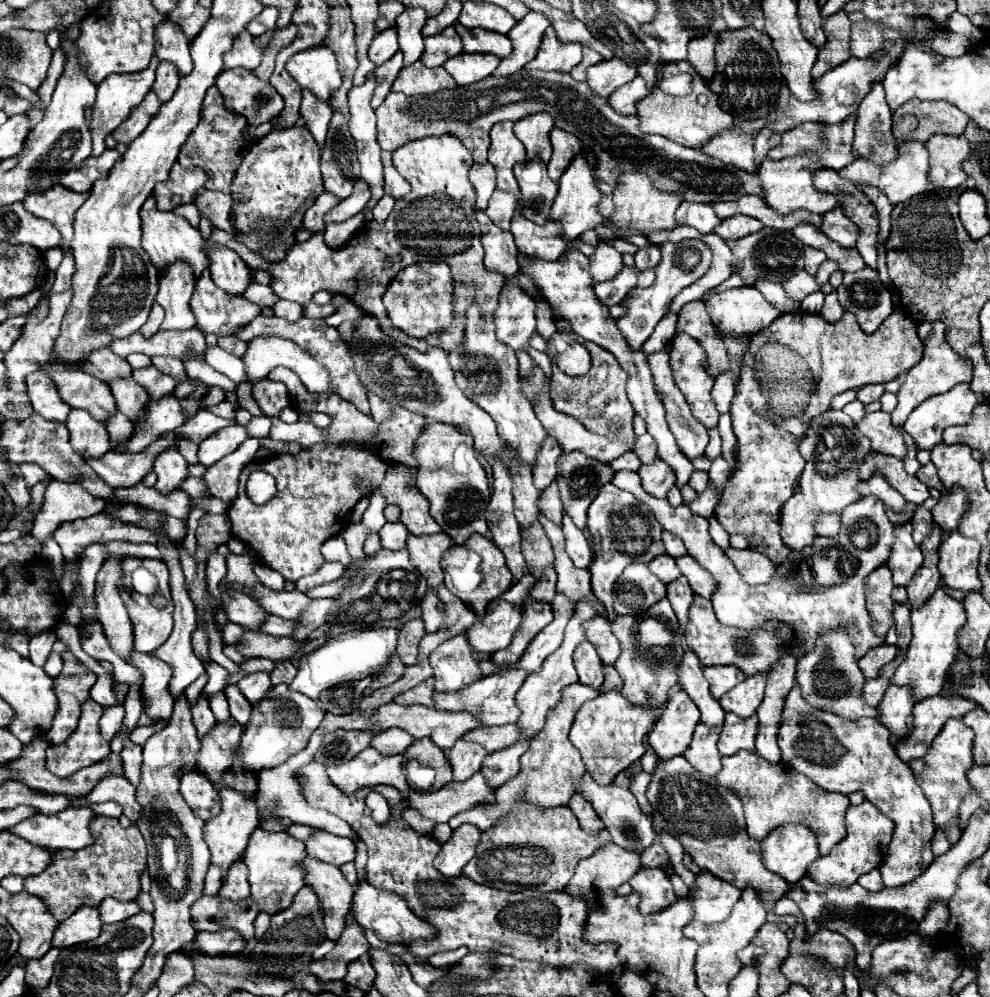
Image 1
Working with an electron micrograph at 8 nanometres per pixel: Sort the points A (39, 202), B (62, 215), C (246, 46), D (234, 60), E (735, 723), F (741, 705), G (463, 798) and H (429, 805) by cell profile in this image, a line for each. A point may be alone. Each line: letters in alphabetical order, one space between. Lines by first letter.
A B
C D
E
F
G H

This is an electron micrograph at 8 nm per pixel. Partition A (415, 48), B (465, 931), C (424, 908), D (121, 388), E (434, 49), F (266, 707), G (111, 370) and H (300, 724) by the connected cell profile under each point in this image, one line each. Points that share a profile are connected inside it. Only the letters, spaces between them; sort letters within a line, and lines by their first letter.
A
B C
D
E
F H
G

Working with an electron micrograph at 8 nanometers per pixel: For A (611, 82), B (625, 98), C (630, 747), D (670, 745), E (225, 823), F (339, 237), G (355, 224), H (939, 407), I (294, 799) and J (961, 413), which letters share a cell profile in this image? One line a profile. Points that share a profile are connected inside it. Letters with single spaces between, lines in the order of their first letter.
A
B
C
D
E
F G
H J
I

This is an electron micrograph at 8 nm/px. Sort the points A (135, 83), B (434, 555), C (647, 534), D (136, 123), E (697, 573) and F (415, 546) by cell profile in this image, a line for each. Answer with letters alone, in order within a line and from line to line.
A
B F
C
D
E

